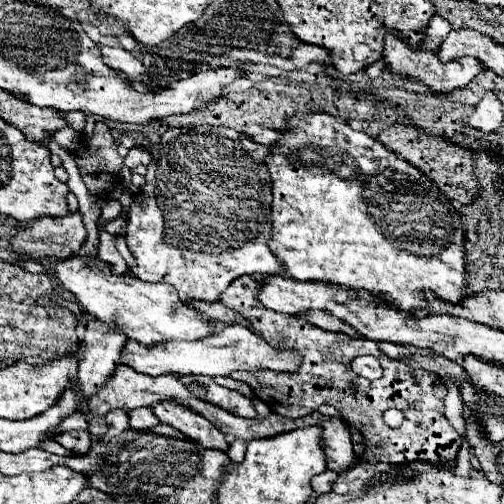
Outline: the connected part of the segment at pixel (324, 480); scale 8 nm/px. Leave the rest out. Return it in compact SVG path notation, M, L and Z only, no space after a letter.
M326 470L324 474L318 474L316 478L312 478L312 488L314 488L314 492L326 494L326 492L332 488L332 484L336 482L336 478L338 478L338 474L332 472L332 470Z

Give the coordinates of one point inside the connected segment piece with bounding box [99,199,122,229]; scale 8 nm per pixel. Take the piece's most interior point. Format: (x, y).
(110, 209)

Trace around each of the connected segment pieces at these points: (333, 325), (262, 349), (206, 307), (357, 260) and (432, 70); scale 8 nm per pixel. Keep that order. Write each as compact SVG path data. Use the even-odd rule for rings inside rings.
M320 310L312 312L312 314L302 314L304 320L308 320L310 324L322 328L322 330L334 330L334 332L344 332L352 338L360 338L360 334L356 334L356 330L344 326L342 322L338 322L338 318L332 318L332 316L326 316L326 314L320 314Z
M224 326L212 336L190 340L190 342L160 342L154 346L144 346L136 340L128 340L122 350L122 364L134 368L136 372L148 376L162 374L204 374L204 376L228 376L234 370L278 370L278 372L296 372L300 366L300 356L292 352L278 352L270 348L260 336L256 336L246 326Z
M192 302L194 308L198 308L202 314L206 314L208 318L212 318L216 324L238 324L242 322L240 314L236 314L234 310L222 306L220 302L214 302L214 304L208 304L208 302Z
M296 114L288 122L286 134L282 140L278 140L274 146L270 146L272 154L266 156L266 164L272 174L272 192L274 192L274 202L272 202L272 252L288 266L288 272L292 278L300 282L326 282L326 284L338 284L350 290L366 290L370 294L376 294L384 298L386 302L392 302L400 310L416 310L416 308L426 308L428 300L424 290L436 292L440 298L448 302L462 302L468 294L464 292L466 288L466 268L464 268L464 240L466 232L462 228L462 216L454 210L454 206L444 198L440 188L420 170L416 170L410 162L404 162L404 158L398 158L392 150L382 146L376 138L352 130L344 120L330 116L330 114Z
M388 32L386 34L384 60L386 60L386 66L392 68L392 72L402 74L402 76L418 78L418 80L422 80L424 84L428 84L436 92L452 92L454 88L462 88L468 82L472 82L484 70L484 66L480 64L480 60L478 58L472 58L472 56L464 56L464 58L450 60L450 62L442 64L436 52L422 50L422 48L414 48L408 42L404 42L400 36L396 36L394 32Z

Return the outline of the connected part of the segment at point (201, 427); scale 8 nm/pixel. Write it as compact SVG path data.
M172 400L158 402L152 406L152 412L156 414L156 418L162 424L168 424L168 426L180 430L182 434L200 442L202 446L220 448L220 450L228 450L228 446L230 446L226 436L222 432L218 432L204 416L200 416L198 412L194 412L192 408L188 408L180 402L172 402Z

